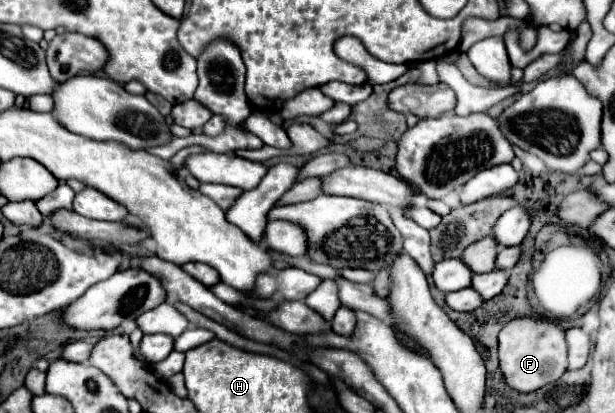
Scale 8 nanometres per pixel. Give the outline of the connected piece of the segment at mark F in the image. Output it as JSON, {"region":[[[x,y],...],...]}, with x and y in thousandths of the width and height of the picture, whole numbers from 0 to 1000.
{"region":[[[837,770],[811,804],[811,891],[828,939],[844,954],[870,949],[902,925],[922,891],[922,838],[912,789],[893,775]]]}

